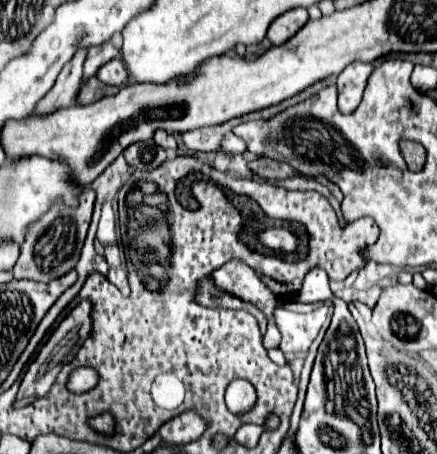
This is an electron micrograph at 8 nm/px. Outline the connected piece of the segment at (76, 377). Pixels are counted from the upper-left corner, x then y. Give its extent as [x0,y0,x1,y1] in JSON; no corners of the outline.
[68,368,98,392]

